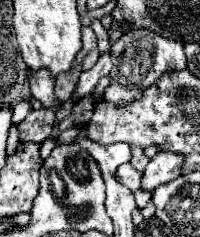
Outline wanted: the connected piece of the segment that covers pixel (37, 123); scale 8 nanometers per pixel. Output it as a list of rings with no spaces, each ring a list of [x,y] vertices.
[[[46,108],[30,112],[18,124],[18,128],[20,128],[20,142],[28,142],[28,140],[32,140],[32,142],[44,142],[50,136],[50,132],[52,132],[54,120],[56,120],[54,112],[48,112]]]

